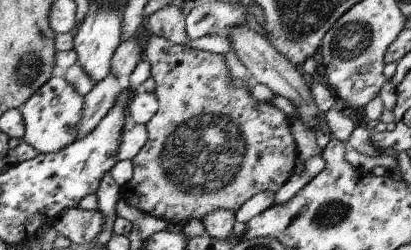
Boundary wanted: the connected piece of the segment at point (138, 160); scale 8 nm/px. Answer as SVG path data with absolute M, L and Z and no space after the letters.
M151 35L145 45L143 45L145 53L149 59L150 77L156 83L154 94L158 99L158 110L151 119L146 123L145 127L148 131L147 141L142 145L142 148L135 154L132 159L133 175L131 179L120 186L120 197L130 206L135 207L144 214L152 215L156 218L163 218L171 224L184 225L187 220L200 219L207 212L212 212L215 208L225 208L231 211L236 211L249 198L262 191L273 192L274 194L288 181L289 177L294 173L296 159L296 143L293 139L289 115L277 109L269 102L255 101L249 94L249 88L246 86L242 89L233 89L229 86L228 67L224 61L223 54L216 54L210 51L196 50L187 44L173 44L161 37Z

